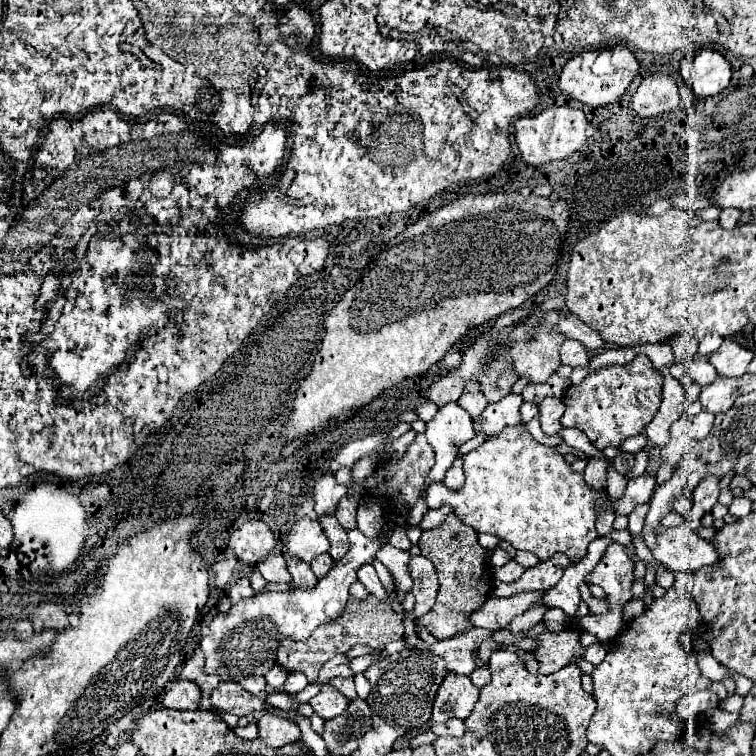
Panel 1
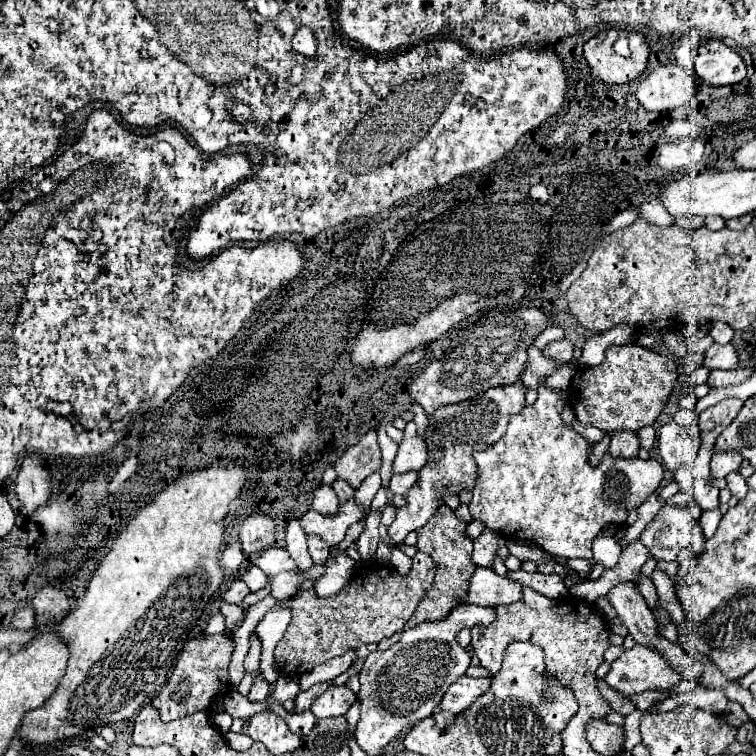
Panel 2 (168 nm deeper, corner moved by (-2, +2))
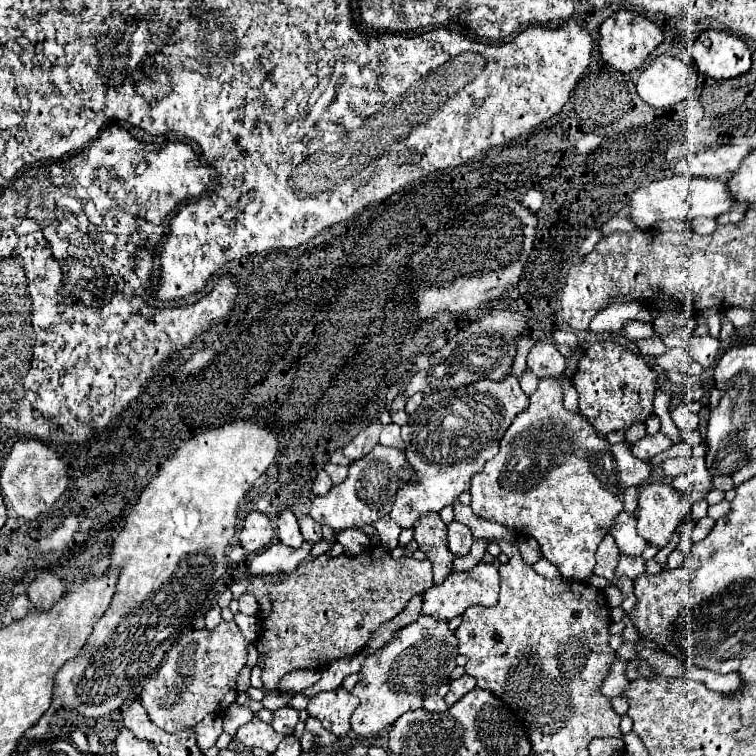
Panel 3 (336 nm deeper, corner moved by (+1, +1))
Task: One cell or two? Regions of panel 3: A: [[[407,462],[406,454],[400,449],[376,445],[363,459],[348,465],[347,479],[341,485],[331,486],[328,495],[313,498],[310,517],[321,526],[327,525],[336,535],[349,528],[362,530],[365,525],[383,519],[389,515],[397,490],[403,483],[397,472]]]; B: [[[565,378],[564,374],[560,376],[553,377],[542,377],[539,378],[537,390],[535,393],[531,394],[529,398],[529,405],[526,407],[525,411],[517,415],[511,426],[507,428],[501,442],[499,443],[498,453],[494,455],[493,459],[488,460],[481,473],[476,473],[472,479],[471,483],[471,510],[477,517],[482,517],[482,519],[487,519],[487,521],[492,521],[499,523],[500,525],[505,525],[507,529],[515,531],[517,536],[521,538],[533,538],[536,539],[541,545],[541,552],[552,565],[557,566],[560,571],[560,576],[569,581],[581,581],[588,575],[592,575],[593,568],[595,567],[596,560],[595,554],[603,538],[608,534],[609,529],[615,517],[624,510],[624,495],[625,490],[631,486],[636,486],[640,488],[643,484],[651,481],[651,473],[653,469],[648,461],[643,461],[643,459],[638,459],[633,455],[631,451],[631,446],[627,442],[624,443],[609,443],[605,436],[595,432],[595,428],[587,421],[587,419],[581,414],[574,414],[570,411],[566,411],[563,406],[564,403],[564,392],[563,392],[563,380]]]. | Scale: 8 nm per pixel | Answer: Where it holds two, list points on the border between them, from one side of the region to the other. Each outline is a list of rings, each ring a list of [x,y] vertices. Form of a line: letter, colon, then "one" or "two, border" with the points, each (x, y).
A: one
B: one

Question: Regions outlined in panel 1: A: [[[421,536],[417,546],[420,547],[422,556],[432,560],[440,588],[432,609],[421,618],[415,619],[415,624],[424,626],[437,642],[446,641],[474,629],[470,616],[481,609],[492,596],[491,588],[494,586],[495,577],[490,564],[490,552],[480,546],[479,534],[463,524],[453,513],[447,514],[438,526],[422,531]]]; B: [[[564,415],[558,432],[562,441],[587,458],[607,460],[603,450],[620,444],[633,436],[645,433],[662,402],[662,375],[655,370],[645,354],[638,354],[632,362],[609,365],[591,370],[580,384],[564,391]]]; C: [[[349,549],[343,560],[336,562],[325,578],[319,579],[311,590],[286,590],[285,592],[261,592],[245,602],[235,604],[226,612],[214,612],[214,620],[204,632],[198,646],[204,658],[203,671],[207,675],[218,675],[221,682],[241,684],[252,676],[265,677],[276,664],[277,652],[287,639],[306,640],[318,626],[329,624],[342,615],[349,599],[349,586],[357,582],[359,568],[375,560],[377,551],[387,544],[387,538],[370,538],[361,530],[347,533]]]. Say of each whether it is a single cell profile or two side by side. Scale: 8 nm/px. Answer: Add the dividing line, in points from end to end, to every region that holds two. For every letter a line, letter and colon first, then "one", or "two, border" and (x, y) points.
A: one
B: two, border (562, 427), (565, 425), (576, 427), (602, 452)
C: one

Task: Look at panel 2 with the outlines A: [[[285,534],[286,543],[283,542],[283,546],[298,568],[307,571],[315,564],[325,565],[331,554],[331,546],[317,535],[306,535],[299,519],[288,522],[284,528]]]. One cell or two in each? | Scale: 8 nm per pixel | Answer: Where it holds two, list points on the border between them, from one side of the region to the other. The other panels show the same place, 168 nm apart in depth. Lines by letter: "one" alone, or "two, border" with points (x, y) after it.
A: two, border (307, 535), (307, 551), (314, 564)

